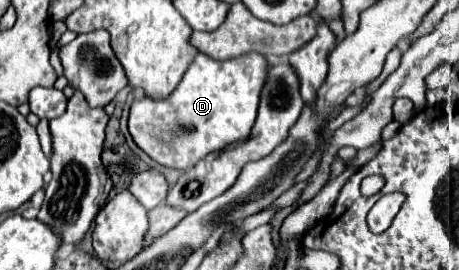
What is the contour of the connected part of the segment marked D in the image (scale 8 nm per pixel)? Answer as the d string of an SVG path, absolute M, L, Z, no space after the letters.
M198 53L176 91L166 99L136 99L130 107L128 129L134 143L156 163L172 169L190 169L208 153L250 135L256 121L260 89L268 79L270 63L260 53L216 61Z

